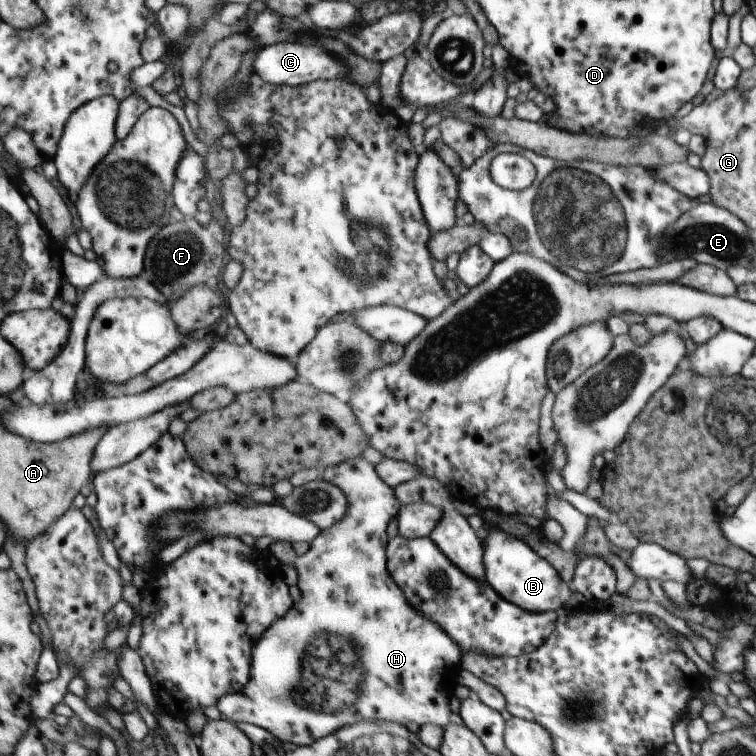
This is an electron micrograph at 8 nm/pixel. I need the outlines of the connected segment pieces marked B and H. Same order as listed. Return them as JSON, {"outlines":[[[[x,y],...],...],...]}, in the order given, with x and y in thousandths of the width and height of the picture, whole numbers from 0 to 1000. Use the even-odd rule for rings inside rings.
{"outlines":[[[[653,700],[647,702],[642,714],[642,737],[639,749],[643,750],[642,769],[660,787],[660,791],[671,796],[681,796],[684,802],[692,802],[702,812],[718,812],[721,810],[737,810],[739,802],[745,802],[753,791],[753,778],[747,770],[742,770],[742,758],[733,754],[721,739],[713,738],[706,728],[697,720],[680,710]]],[[[472,604],[472,606],[464,606],[464,608],[459,608],[459,610],[456,610],[456,611],[451,611],[451,614],[448,614],[448,616],[440,616],[440,619],[430,619],[430,622],[426,622],[426,623],[425,623],[425,624],[423,624],[423,632],[425,632],[425,634],[426,634],[426,635],[427,635],[427,636],[431,636],[431,638],[435,638],[435,639],[437,639],[437,640],[440,640],[440,643],[446,643],[446,644],[447,644],[447,646],[448,646],[448,648],[451,648],[451,649],[452,649],[452,651],[454,651],[454,653],[456,653],[456,655],[458,655],[458,659],[459,659],[459,669],[462,669],[462,671],[463,671],[463,672],[462,672],[462,673],[459,673],[459,680],[458,680],[458,683],[456,683],[456,684],[454,684],[454,688],[452,688],[452,689],[451,689],[451,690],[448,690],[448,692],[447,692],[447,693],[446,693],[446,694],[440,694],[440,696],[438,696],[438,697],[437,697],[437,700],[431,700],[431,701],[425,701],[425,702],[423,702],[423,704],[422,704],[422,706],[419,706],[419,709],[417,709],[417,714],[414,714],[414,718],[411,718],[411,720],[410,720],[410,726],[409,726],[409,728],[407,728],[407,729],[406,729],[406,730],[405,730],[405,731],[403,731],[403,733],[399,733],[399,734],[397,734],[397,735],[393,735],[393,734],[392,734],[392,733],[390,733],[390,730],[389,730],[389,729],[388,729],[388,726],[386,726],[386,724],[385,724],[385,720],[384,720],[384,718],[381,718],[381,717],[376,717],[376,716],[364,716],[364,717],[361,717],[361,720],[358,720],[358,722],[356,722],[356,725],[354,725],[354,726],[353,726],[353,728],[354,728],[354,729],[356,729],[356,730],[357,730],[357,734],[358,734],[358,735],[361,735],[361,737],[362,737],[362,738],[364,738],[364,739],[365,739],[365,742],[368,742],[368,745],[369,745],[369,749],[376,749],[376,747],[381,747],[381,749],[385,749],[385,750],[388,750],[388,751],[389,751],[389,753],[390,753],[390,754],[392,754],[392,761],[393,761],[393,762],[394,762],[394,772],[393,772],[393,775],[394,775],[394,778],[398,778],[398,780],[401,780],[401,788],[398,788],[398,794],[396,794],[396,796],[393,796],[393,799],[390,799],[390,807],[388,807],[388,810],[385,810],[385,812],[380,812],[380,815],[377,815],[377,817],[374,817],[374,820],[369,820],[369,823],[364,823],[364,828],[361,828],[361,831],[358,831],[358,833],[353,833],[353,839],[348,839],[348,844],[345,844],[345,847],[343,847],[343,851],[341,851],[341,852],[340,852],[340,853],[339,853],[339,854],[337,854],[337,860],[335,860],[335,884],[332,884],[332,896],[331,896],[331,897],[332,897],[332,899],[331,899],[331,902],[329,902],[329,903],[328,903],[328,905],[327,905],[327,909],[325,909],[325,910],[324,910],[324,911],[323,911],[323,913],[321,913],[321,914],[320,914],[320,915],[316,915],[316,917],[310,917],[310,918],[300,918],[300,919],[299,919],[299,921],[295,921],[295,922],[294,922],[294,923],[292,923],[292,925],[291,925],[291,926],[290,926],[290,929],[287,929],[287,938],[288,938],[288,940],[290,940],[290,942],[291,942],[291,943],[292,943],[292,944],[294,944],[294,947],[295,947],[295,948],[296,948],[296,950],[299,950],[299,951],[303,951],[303,952],[304,952],[304,954],[307,954],[307,955],[319,955],[319,956],[331,956],[331,958],[337,958],[337,959],[339,959],[339,960],[343,960],[343,962],[344,962],[344,963],[348,963],[348,964],[351,964],[351,966],[356,966],[356,968],[358,968],[358,971],[361,971],[361,974],[364,974],[364,976],[369,976],[369,979],[372,979],[372,980],[373,980],[373,981],[374,981],[374,983],[388,983],[388,984],[390,984],[390,985],[394,985],[394,987],[403,987],[403,984],[417,984],[417,979],[419,979],[419,976],[427,976],[427,974],[433,974],[433,971],[442,971],[442,970],[443,970],[443,968],[444,968],[444,967],[446,967],[446,966],[448,966],[448,963],[454,963],[454,960],[462,960],[462,958],[470,958],[470,955],[478,955],[478,952],[488,952],[488,954],[496,954],[496,952],[507,952],[507,954],[516,954],[516,955],[522,955],[522,956],[526,956],[526,958],[530,958],[530,959],[532,959],[532,960],[536,960],[536,958],[538,958],[538,955],[549,955],[549,958],[552,958],[552,959],[553,959],[553,960],[554,960],[554,962],[557,962],[557,960],[558,960],[558,959],[560,959],[560,958],[563,958],[563,956],[570,956],[570,958],[575,958],[575,959],[577,959],[577,960],[581,960],[581,962],[583,962],[583,963],[589,963],[589,960],[594,960],[594,959],[595,959],[595,958],[610,958],[610,952],[607,952],[607,947],[602,947],[602,944],[599,944],[599,950],[597,950],[597,947],[594,947],[594,950],[589,950],[589,947],[591,947],[591,944],[594,944],[594,939],[591,939],[591,926],[594,926],[594,923],[597,923],[597,921],[599,921],[599,910],[602,910],[602,907],[604,907],[604,894],[607,894],[607,889],[610,889],[610,881],[607,881],[607,878],[611,878],[611,873],[607,873],[607,865],[610,865],[610,862],[607,862],[607,857],[604,857],[604,854],[602,854],[602,849],[601,849],[601,847],[594,847],[594,841],[591,841],[591,839],[586,839],[586,836],[583,836],[583,833],[581,833],[581,831],[578,831],[578,828],[575,828],[575,825],[573,825],[573,823],[567,823],[567,820],[562,820],[562,817],[560,817],[560,815],[557,815],[557,812],[554,812],[554,810],[549,810],[549,807],[546,807],[546,804],[544,804],[544,807],[541,807],[541,802],[538,802],[538,794],[536,794],[536,791],[533,791],[533,783],[530,783],[530,780],[528,780],[528,778],[525,778],[525,772],[522,772],[522,770],[520,770],[520,767],[519,767],[519,766],[517,766],[517,762],[515,762],[515,757],[513,757],[513,755],[512,755],[512,751],[509,751],[509,743],[512,743],[512,741],[509,741],[509,714],[512,714],[512,712],[509,712],[509,698],[512,698],[512,693],[515,693],[515,688],[517,688],[517,685],[520,685],[520,683],[522,683],[522,680],[525,680],[525,672],[528,672],[528,667],[525,667],[525,661],[520,661],[520,647],[519,647],[519,646],[517,646],[517,644],[515,644],[515,643],[511,643],[511,640],[509,640],[509,639],[507,639],[507,638],[505,638],[505,635],[504,635],[504,634],[501,634],[501,632],[500,632],[500,628],[499,628],[499,627],[496,627],[496,622],[495,622],[495,616],[492,616],[492,615],[491,615],[491,614],[488,614],[488,612],[485,612],[485,611],[484,611],[484,610],[483,610],[483,608],[481,608],[481,607],[480,607],[480,606],[479,606],[479,604]],[[454,844],[462,844],[462,847],[464,847],[464,849],[470,849],[470,862],[472,862],[472,868],[475,868],[475,873],[478,873],[478,878],[480,878],[480,886],[483,886],[483,892],[480,892],[480,905],[478,905],[478,910],[475,910],[475,913],[478,913],[478,918],[475,918],[475,921],[472,921],[472,926],[470,926],[470,925],[471,925],[471,919],[470,919],[470,915],[471,915],[471,914],[468,914],[468,913],[471,913],[471,911],[472,911],[472,910],[474,910],[474,909],[472,909],[472,906],[474,906],[474,905],[475,905],[475,903],[476,903],[476,901],[478,901],[478,898],[479,898],[479,896],[475,896],[475,892],[478,892],[478,881],[475,881],[475,873],[472,873],[472,868],[470,868],[470,862],[467,862],[467,854],[464,854],[464,852],[456,852],[456,849],[454,849]],[[393,902],[397,902],[397,903],[398,903],[398,911],[399,911],[399,914],[401,914],[401,915],[402,915],[402,917],[403,917],[403,918],[405,918],[405,917],[409,917],[409,918],[410,918],[410,919],[411,919],[411,921],[413,921],[413,922],[411,922],[411,926],[413,926],[413,930],[414,930],[414,931],[421,931],[421,933],[422,933],[422,934],[425,934],[425,938],[426,938],[426,942],[429,942],[429,943],[431,943],[431,944],[417,944],[417,942],[414,942],[414,939],[409,939],[409,937],[403,937],[403,939],[401,939],[401,934],[396,934],[396,931],[393,931],[393,929],[390,929],[390,923],[397,923],[397,925],[398,925],[398,919],[397,919],[397,918],[394,918],[394,907],[393,907]],[[468,926],[470,926],[470,942],[462,942],[462,939],[454,939],[454,942],[448,942],[448,944],[435,944],[435,943],[442,943],[442,942],[443,942],[443,940],[447,940],[447,939],[451,939],[451,938],[452,938],[452,937],[454,937],[454,935],[455,935],[455,934],[456,934],[456,935],[458,935],[458,937],[462,937],[462,935],[467,935],[467,927],[468,927]]]]}

